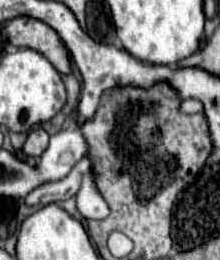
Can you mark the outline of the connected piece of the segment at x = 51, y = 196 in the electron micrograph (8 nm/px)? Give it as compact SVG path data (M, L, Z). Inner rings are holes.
M83 158L83 162L87 164L87 168L75 166L65 178L41 184L39 188L35 188L33 192L27 194L25 202L29 206L47 206L47 204L57 204L57 202L63 202L63 200L69 200L71 196L75 196L81 188L81 176L91 168L87 158Z

